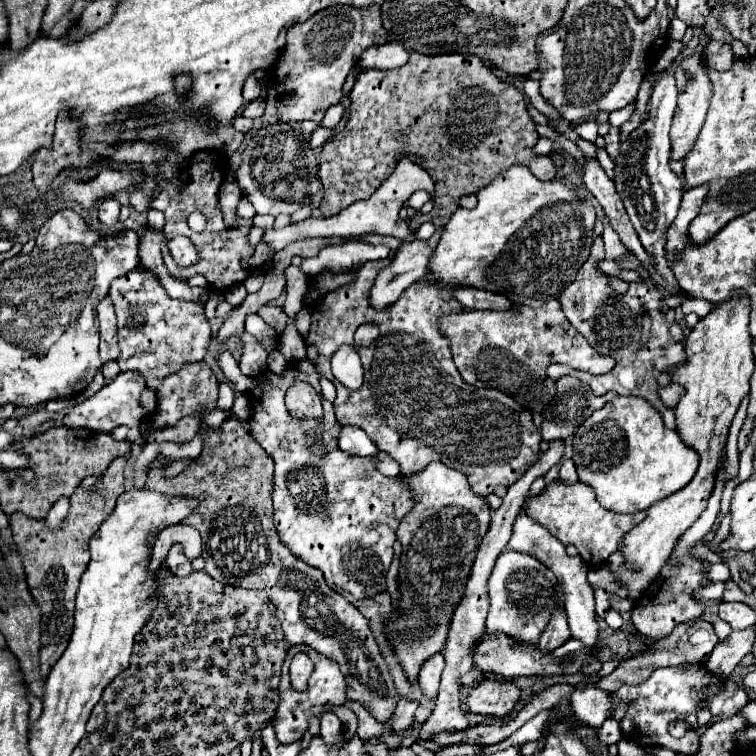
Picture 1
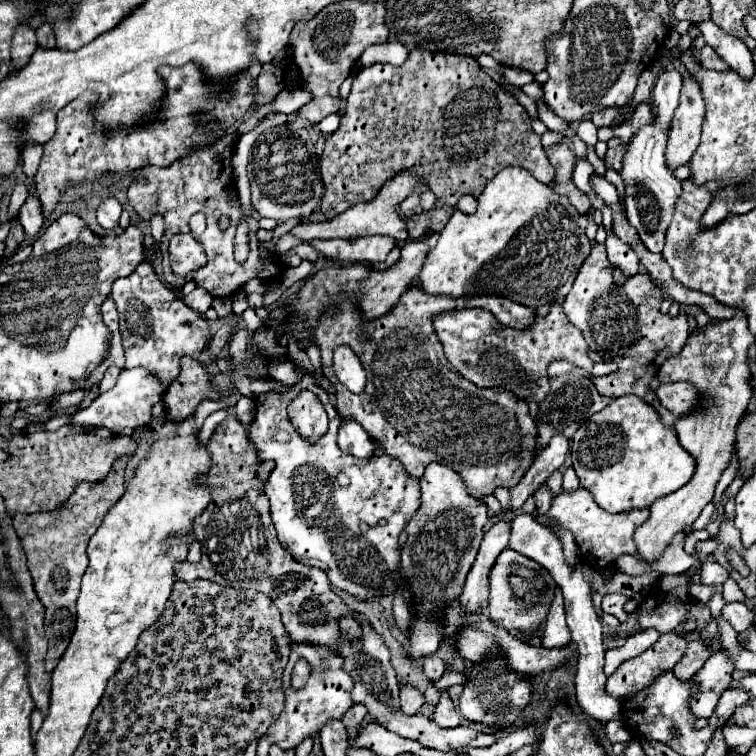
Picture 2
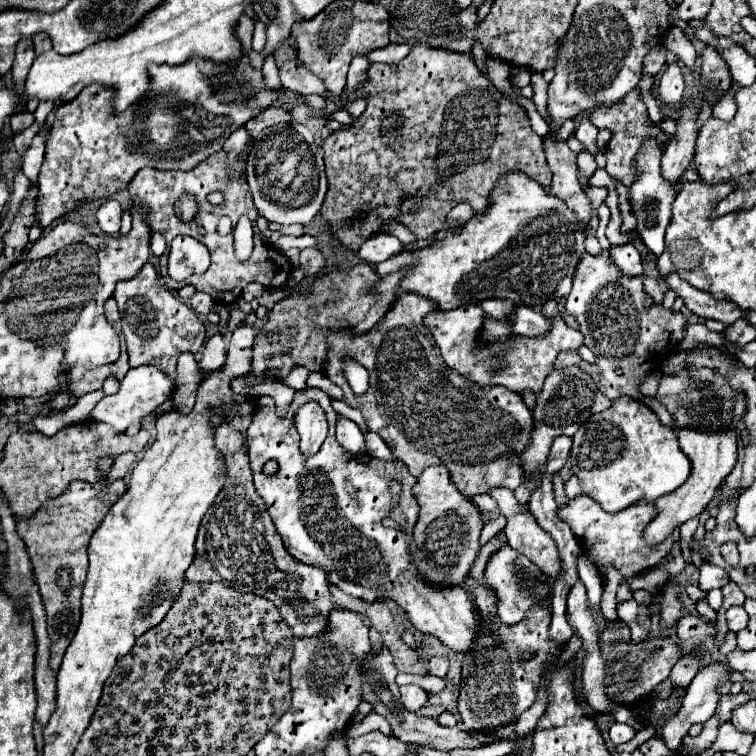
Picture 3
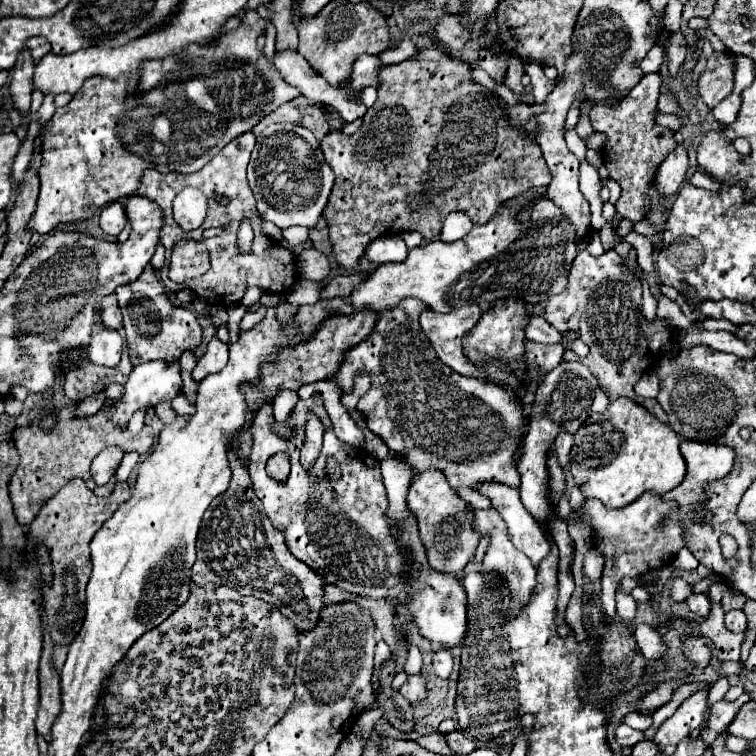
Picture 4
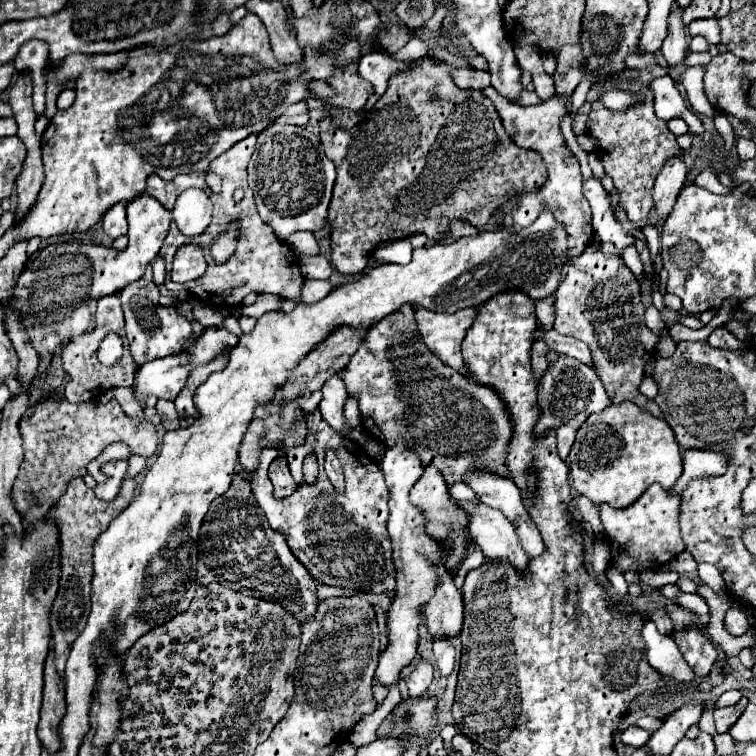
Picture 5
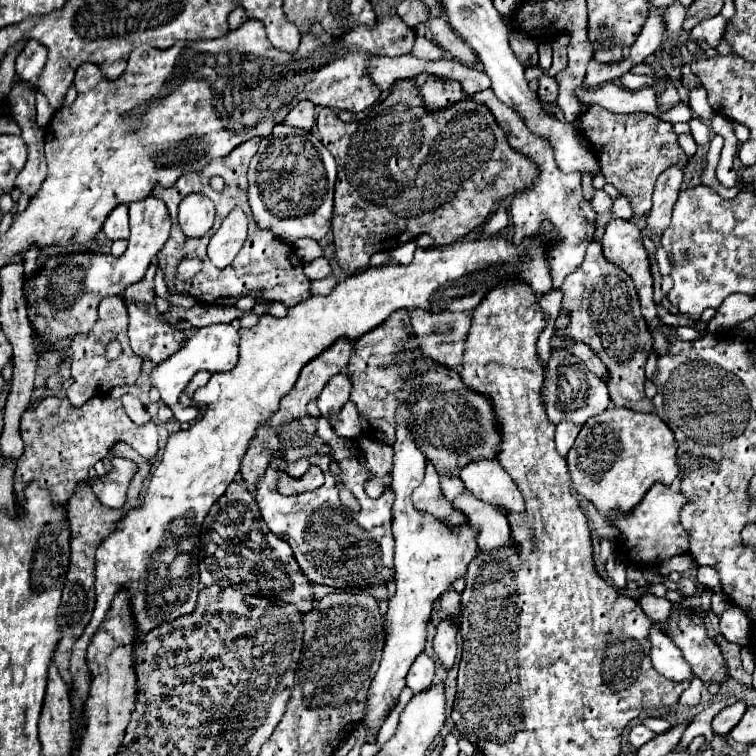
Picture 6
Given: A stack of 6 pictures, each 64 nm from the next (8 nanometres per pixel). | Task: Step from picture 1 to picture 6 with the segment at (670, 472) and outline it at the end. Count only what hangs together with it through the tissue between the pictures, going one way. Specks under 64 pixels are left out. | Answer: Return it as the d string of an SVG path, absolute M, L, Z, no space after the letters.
M608 408L602 414L592 416L582 426L566 460L574 490L586 500L590 500L602 514L608 514L612 510L630 512L644 498L644 494L654 482L662 482L664 486L670 486L680 476L674 432L656 414L644 414L630 408Z

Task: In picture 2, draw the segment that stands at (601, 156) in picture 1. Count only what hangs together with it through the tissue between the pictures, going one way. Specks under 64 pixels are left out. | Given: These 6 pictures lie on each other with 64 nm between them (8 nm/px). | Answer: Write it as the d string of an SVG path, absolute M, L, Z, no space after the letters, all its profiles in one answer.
M608 168L605 173L605 178L616 186L616 189L618 190L619 200L624 206L624 182L619 173L611 168Z

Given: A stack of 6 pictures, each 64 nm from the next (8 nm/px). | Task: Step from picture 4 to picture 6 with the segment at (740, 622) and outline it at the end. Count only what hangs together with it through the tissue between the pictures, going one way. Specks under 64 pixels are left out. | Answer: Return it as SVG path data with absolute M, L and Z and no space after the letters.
M730 606L720 616L720 632L732 644L738 644L738 646L748 644L748 640L750 640L750 620L744 614L744 610L738 608L738 606Z

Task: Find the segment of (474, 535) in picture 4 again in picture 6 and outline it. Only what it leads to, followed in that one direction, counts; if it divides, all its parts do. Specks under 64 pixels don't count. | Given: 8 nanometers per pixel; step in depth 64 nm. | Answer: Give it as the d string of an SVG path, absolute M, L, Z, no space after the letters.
M432 464L426 466L424 482L414 490L412 494L413 504L422 512L430 512L436 520L440 520L446 526L462 526L466 524L466 516L458 512L442 494L440 488L440 476Z

